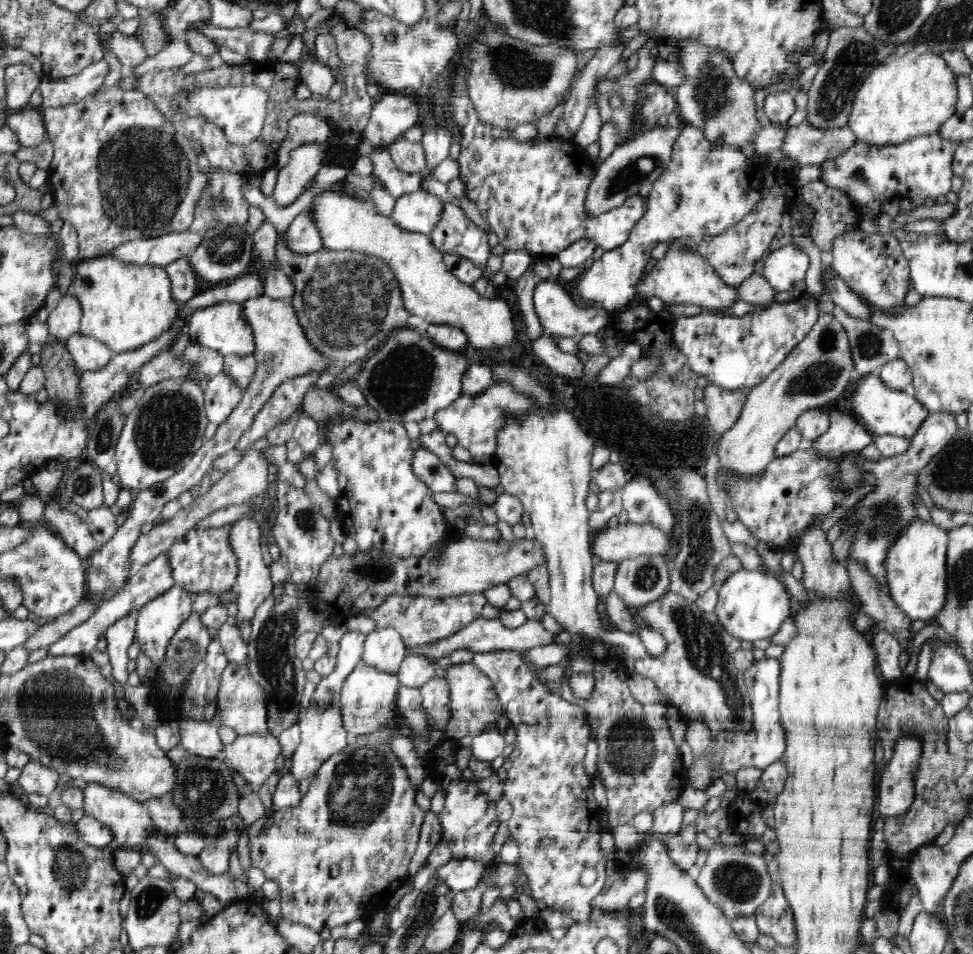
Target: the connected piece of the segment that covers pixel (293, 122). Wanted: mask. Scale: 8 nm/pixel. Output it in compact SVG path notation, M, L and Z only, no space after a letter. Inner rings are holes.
M299 111L288 121L286 136L276 152L276 167L288 164L289 152L307 143L323 143L331 139L332 128L326 120L311 112Z

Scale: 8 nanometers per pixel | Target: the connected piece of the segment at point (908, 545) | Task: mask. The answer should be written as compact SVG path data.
M917 517L910 524L906 524L906 528L888 548L888 554L884 560L888 595L912 620L933 622L946 604L946 594L948 594L948 587L946 587L947 544L946 530Z

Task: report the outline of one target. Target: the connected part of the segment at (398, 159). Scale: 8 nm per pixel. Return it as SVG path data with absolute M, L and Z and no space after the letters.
M402 136L389 144L387 149L399 171L406 174L426 171L425 150L420 142L411 142Z

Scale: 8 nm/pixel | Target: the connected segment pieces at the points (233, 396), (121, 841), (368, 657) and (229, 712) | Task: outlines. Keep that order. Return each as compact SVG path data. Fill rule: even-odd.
M224 372L208 380L203 396L210 424L221 426L238 407L244 392Z
M88 783L82 791L84 791L84 806L82 806L84 814L94 817L111 830L115 848L128 850L144 848L144 844L155 829L145 803L140 803L115 788L108 788L98 783Z
M384 626L366 635L361 660L380 672L397 674L407 652L401 634L391 626Z
M230 662L226 665L220 678L217 708L220 710L221 724L230 726L237 735L269 732L264 689L252 678L246 665Z

